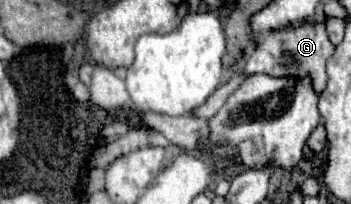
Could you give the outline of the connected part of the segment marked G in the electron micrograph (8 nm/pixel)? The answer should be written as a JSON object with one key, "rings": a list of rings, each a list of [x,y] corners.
{"rings":[[[304,21],[286,29],[274,29],[264,33],[260,41],[256,41],[256,49],[252,49],[252,53],[246,53],[236,67],[246,67],[246,69],[240,69],[240,73],[244,75],[266,73],[270,77],[296,77],[296,79],[310,77],[314,91],[320,95],[326,85],[324,65],[332,53],[334,53],[334,45],[326,37],[324,23]]]}

